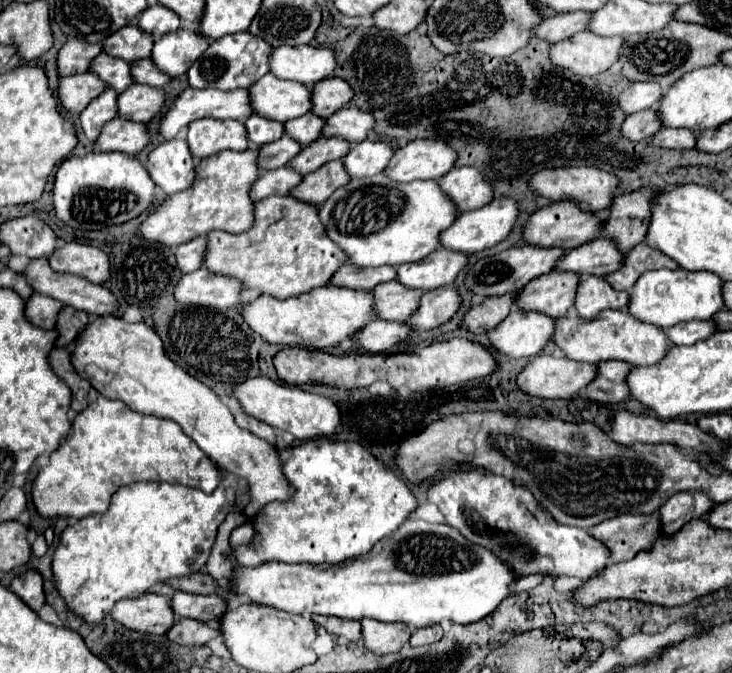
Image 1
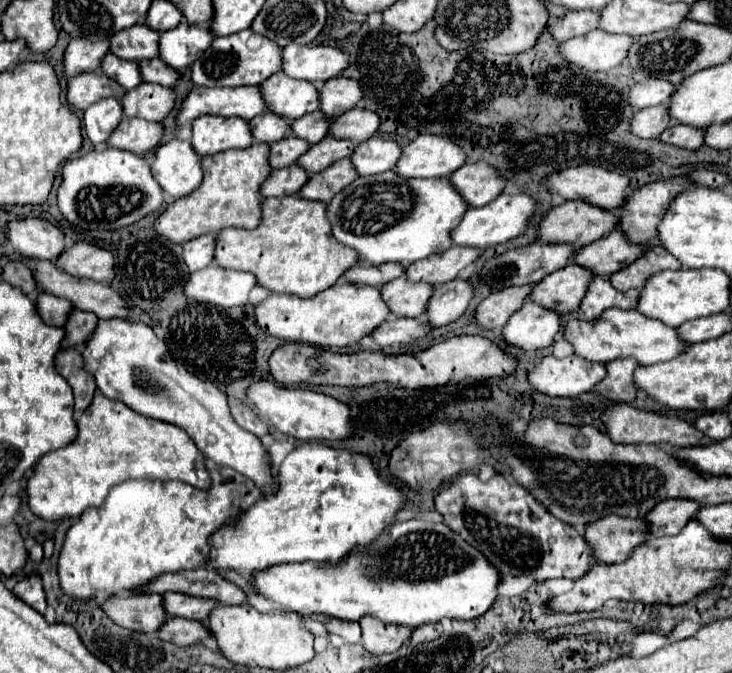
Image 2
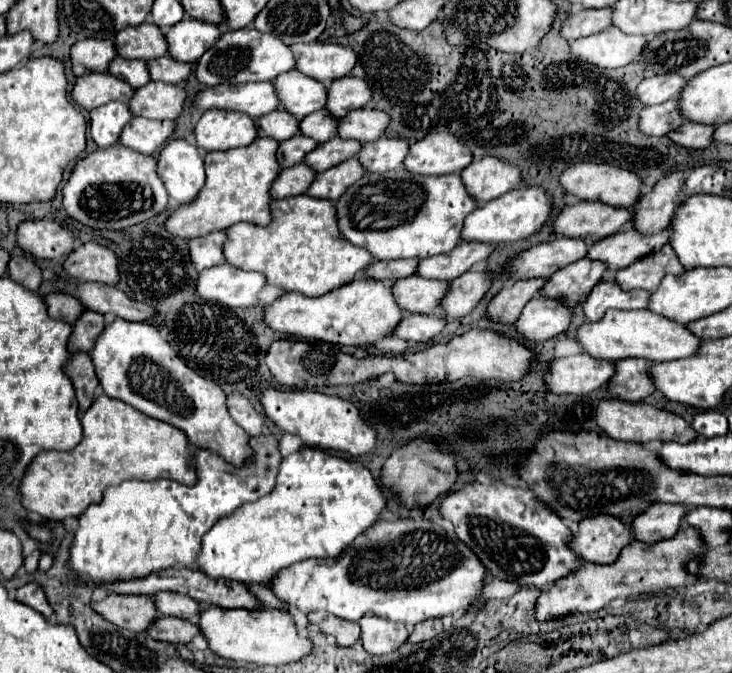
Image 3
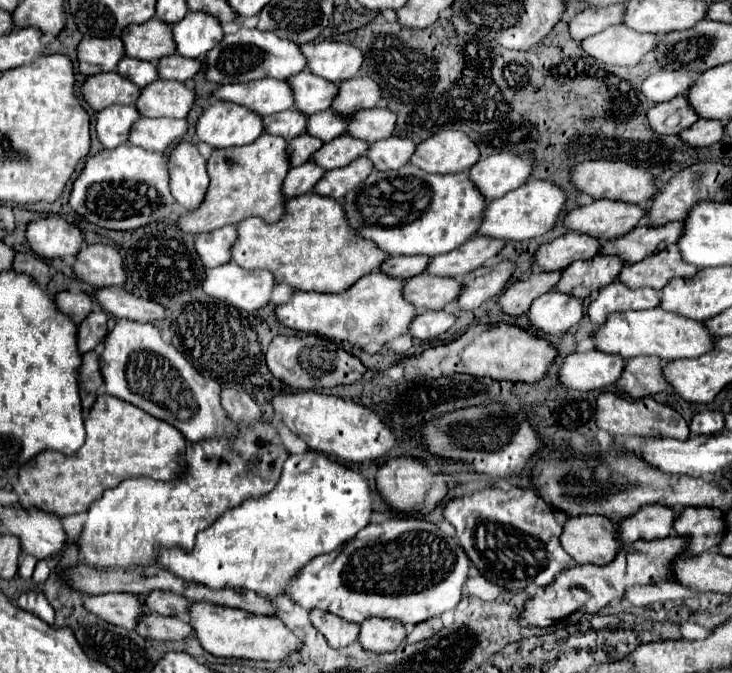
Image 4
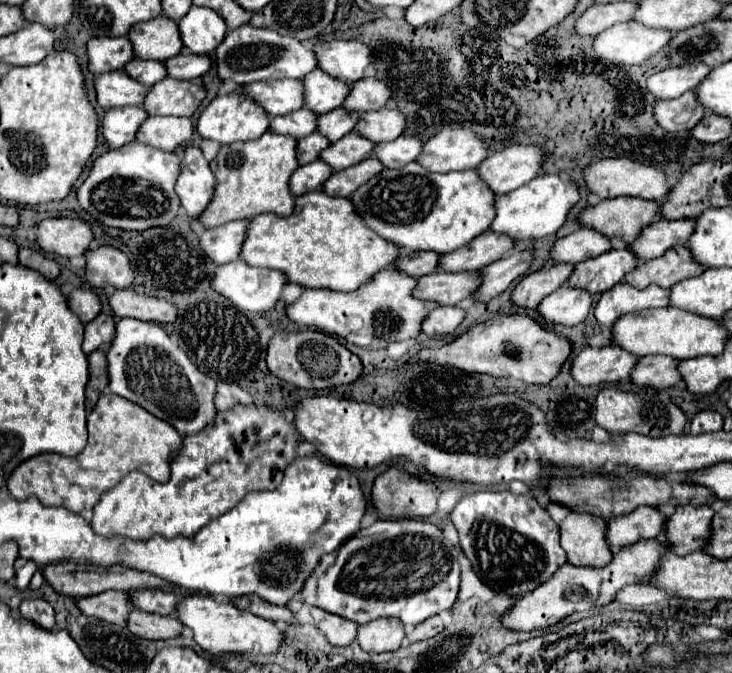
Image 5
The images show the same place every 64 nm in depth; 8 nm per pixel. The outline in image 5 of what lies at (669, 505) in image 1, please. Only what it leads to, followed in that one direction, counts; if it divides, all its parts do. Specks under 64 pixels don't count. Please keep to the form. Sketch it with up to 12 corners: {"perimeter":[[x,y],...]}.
{"perimeter":[[642,506],[608,520],[606,540],[616,552],[660,538],[668,516]]}

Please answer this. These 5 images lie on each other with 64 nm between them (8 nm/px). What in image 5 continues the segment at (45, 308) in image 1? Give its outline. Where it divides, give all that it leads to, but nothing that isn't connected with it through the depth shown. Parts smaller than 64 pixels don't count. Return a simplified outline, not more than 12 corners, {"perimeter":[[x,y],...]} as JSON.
{"perimeter":[[76,288],[68,294],[68,306],[90,322],[100,312],[94,292]]}

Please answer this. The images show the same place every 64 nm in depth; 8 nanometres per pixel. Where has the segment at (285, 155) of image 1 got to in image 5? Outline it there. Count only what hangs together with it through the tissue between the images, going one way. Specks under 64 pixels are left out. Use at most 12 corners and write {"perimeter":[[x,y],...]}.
{"perimeter":[[312,132],[296,144],[298,164],[318,160],[330,142]]}

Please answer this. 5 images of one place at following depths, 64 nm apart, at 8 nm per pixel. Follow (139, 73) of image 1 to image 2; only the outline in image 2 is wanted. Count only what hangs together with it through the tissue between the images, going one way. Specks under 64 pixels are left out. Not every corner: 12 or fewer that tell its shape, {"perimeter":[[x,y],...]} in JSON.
{"perimeter":[[158,58],[142,60],[144,82],[172,86],[180,76]]}

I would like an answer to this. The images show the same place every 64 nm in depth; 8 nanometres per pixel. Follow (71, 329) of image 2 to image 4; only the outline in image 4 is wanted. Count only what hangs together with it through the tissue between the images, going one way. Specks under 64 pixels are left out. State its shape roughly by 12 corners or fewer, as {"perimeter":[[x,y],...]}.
{"perimeter":[[94,310],[78,326],[78,352],[102,344],[108,318]]}

